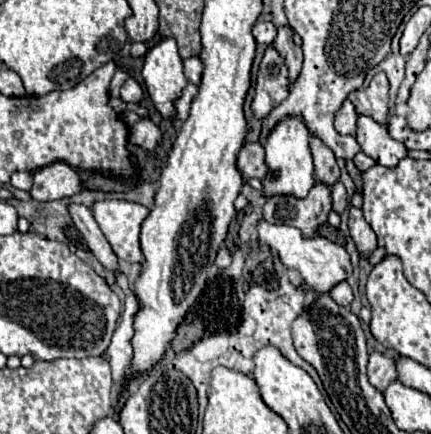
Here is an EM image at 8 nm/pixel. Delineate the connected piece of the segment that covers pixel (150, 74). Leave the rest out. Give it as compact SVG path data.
M161 38L155 46L149 48L141 76L155 110L159 110L165 120L171 120L175 112L173 100L179 98L181 90L187 86L183 60L177 52L175 38Z

